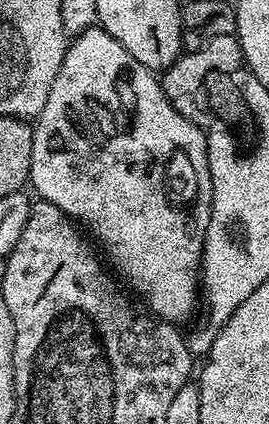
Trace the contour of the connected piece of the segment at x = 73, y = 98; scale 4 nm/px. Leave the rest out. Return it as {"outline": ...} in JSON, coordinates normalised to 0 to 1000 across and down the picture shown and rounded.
{"outline":[[[342,61],[297,75],[249,106],[249,125],[227,146],[227,165],[212,165],[212,184],[197,184],[197,203],[182,212],[182,231],[167,231],[167,250],[149,259],[123,292],[123,373],[115,375],[112,441],[130,441],[126,460],[149,472],[175,472],[227,493],[245,509],[275,514],[327,550],[368,564],[375,583],[398,592],[413,611],[409,630],[435,644],[461,672],[476,670],[539,715],[543,724],[587,752],[625,759],[695,755],[725,736],[725,715],[747,708],[747,625],[755,620],[755,573],[777,542],[784,512],[784,469],[792,467],[792,429],[777,410],[777,363],[770,361],[770,311],[743,295],[688,278],[628,241],[606,219],[595,182],[565,163],[546,160],[435,90],[409,85],[387,66]]]}

